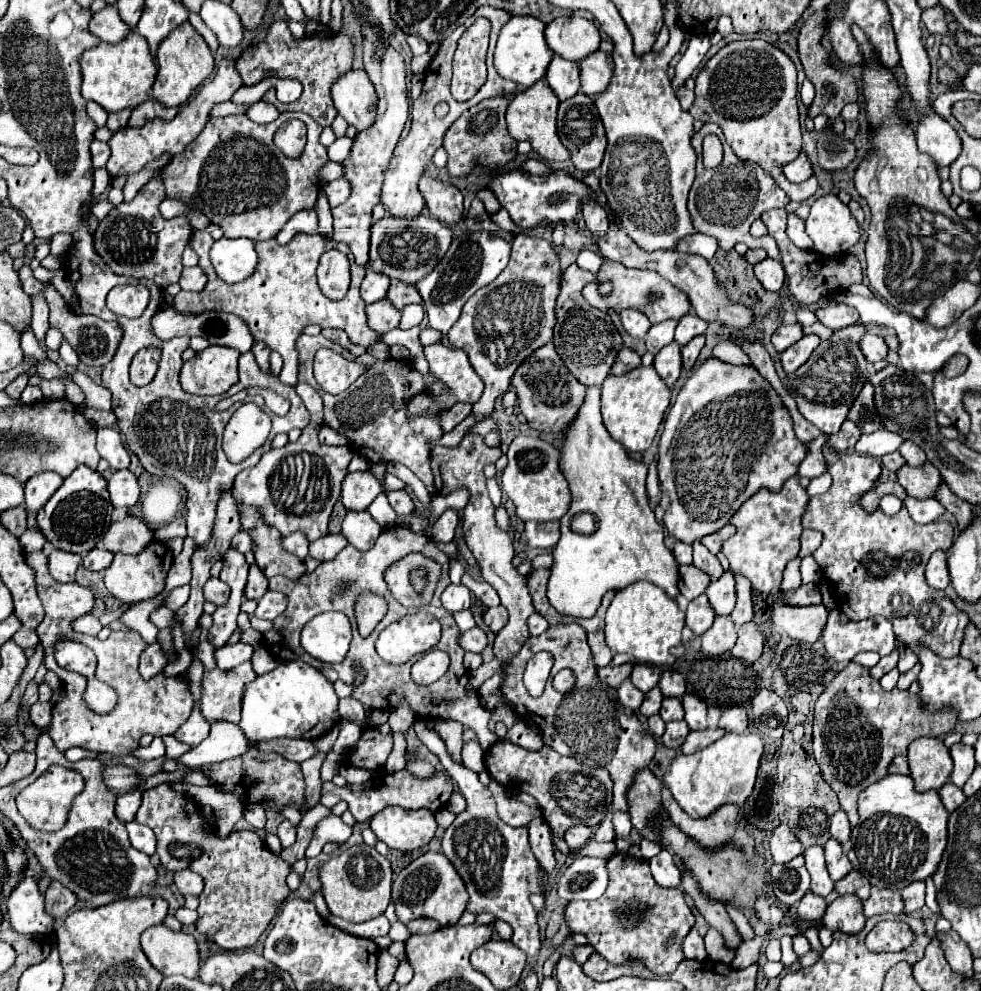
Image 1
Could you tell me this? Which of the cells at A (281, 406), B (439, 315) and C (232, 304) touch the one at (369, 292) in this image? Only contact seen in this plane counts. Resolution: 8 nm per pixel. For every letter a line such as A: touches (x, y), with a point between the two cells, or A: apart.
A: apart
B: apart
C: touches (360, 286)

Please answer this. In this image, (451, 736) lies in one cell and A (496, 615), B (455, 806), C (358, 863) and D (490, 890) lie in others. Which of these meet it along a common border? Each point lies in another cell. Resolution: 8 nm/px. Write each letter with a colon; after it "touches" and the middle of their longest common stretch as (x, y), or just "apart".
A: apart
B: apart
C: apart
D: touches (446, 748)

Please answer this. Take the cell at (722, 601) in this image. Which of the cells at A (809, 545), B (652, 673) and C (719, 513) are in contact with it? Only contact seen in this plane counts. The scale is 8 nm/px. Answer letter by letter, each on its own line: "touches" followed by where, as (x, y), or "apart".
A: apart
B: apart
C: apart

